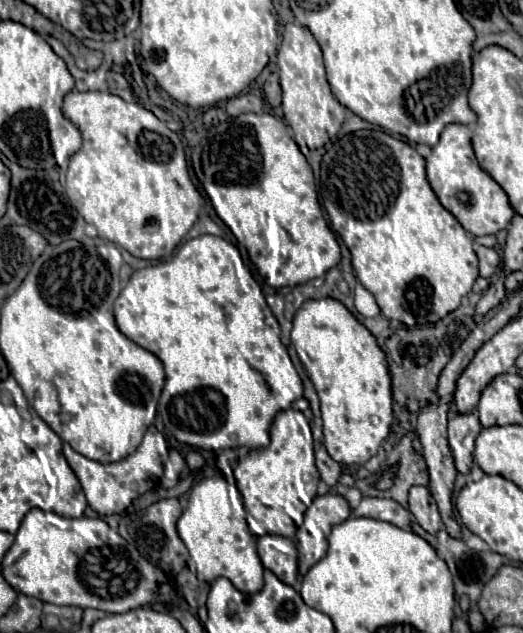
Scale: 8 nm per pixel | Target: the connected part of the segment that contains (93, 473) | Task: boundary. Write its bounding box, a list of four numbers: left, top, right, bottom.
[64,426,169,515]

